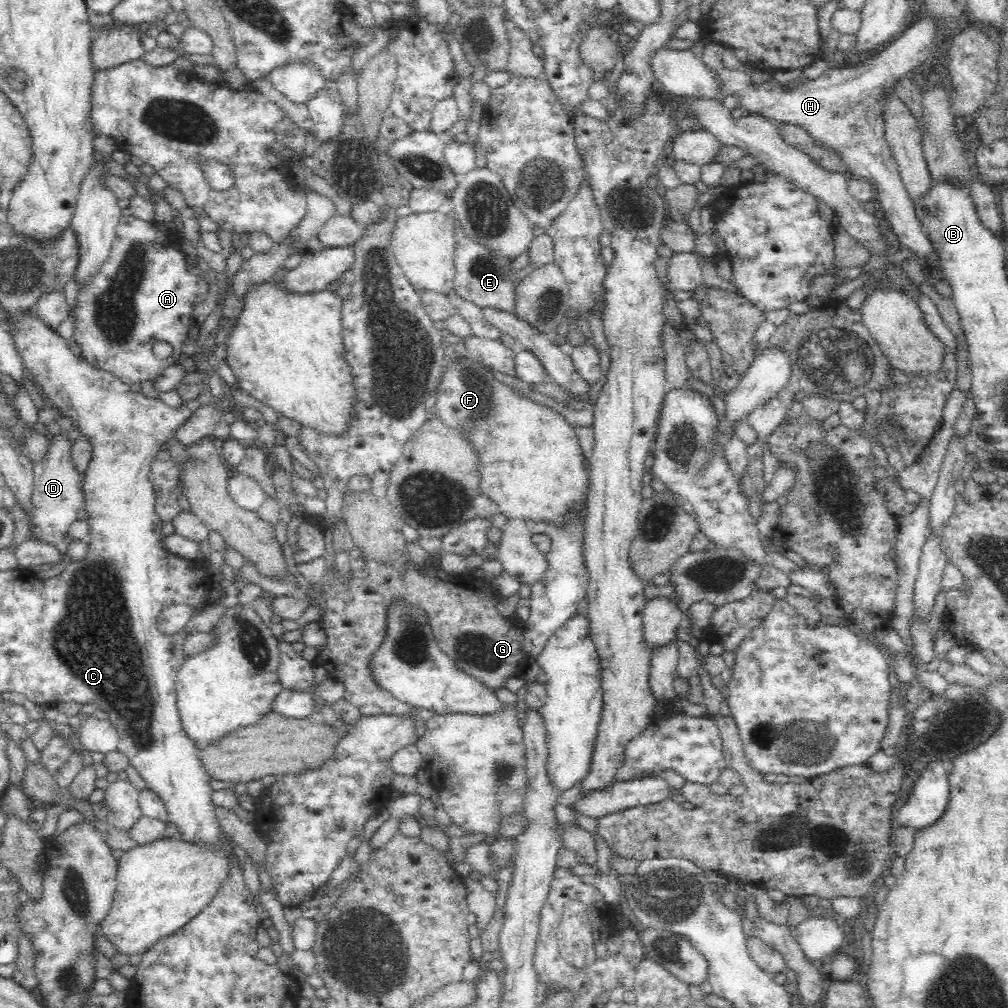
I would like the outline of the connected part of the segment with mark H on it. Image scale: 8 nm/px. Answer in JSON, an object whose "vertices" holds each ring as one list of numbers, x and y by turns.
{"vertices":[[920,16,919,21,915,22,914,24,907,24,907,26,901,31,901,33,898,35,898,37,890,44,887,45,882,52,878,52,877,54,874,54,873,56,868,56,866,59,861,58,861,61,858,61,852,65,837,65,834,68,830,69,827,68,826,71,823,72,820,76,817,78,809,78,808,80,804,80,804,82,800,82,798,86,794,86,794,88,782,88,780,84,778,84,773,78,770,80,769,83,763,83,763,84,754,84,754,80,752,80,752,76,750,73,746,72,745,69,741,66,739,68,730,68,727,67,724,64,723,59,723,48,722,45,719,43,709,43,706,44,703,47,700,47,700,55,701,55,701,61,702,64,710,71,710,74,712,75,712,78,715,80,715,84,717,84,717,90,719,93,719,96,721,98,728,98,728,96,732,96,732,98,736,98,738,100,738,106,746,112,746,114,754,114,754,115,760,115,764,118,770,119,771,121,775,122,775,124,785,123,785,124,791,124,792,126,797,126,798,128,804,129,810,137,812,137,812,140,816,141,818,145,822,145,822,147,826,147,828,151,834,153,836,157,840,157,842,159,842,163,844,164,844,167,846,167,846,174,847,175,853,175,854,177,864,177,870,179,872,181,872,186,874,188,877,188,877,194,878,194,878,200,880,201,879,205,877,206,879,214,885,218,888,223,891,225,893,232,897,235,898,240,902,245,904,245,904,248,908,248,914,252,914,256,916,261,921,264,924,268,924,271,928,271,929,269,926,267,928,264,928,256,930,256,930,253,933,251,932,241,930,240,930,233,928,233,928,229,922,225,922,222,918,219,918,216,915,212,915,206,910,201,910,198,908,197,908,193,906,191,906,188,904,187,904,184,901,180,901,175,899,174,899,167,894,155,894,152,892,149,890,149,890,146,888,145,888,142,886,141,886,104,889,103,890,98,892,96,896,96,896,86,900,84,900,80,904,80,904,78,908,78,908,76,913,75,913,73,916,71,917,68,920,68,926,60,928,60,928,56,930,56,931,50,933,48,933,38,935,37,935,26,933,25,933,22,929,20,929,18,925,18,923,16]]}

